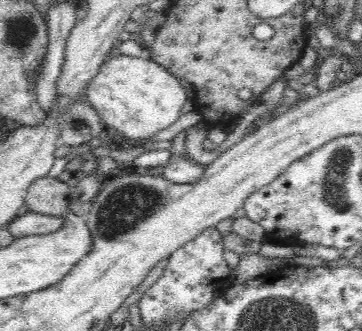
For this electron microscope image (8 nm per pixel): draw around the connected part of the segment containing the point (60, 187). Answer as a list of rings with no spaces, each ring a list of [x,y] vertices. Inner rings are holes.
[[[44,176],[30,184],[25,204],[30,213],[64,217],[69,212],[69,188],[56,177]]]

